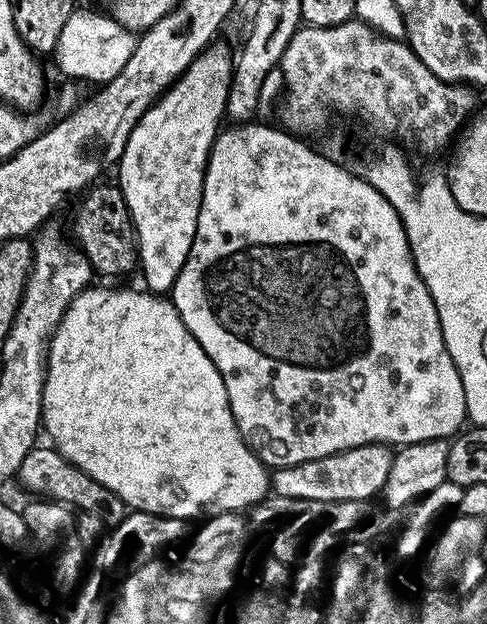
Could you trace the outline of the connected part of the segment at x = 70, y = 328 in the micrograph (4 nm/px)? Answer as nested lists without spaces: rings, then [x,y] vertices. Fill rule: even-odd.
[[[90,286],[83,289],[67,306],[59,326],[49,339],[49,356],[45,359],[45,385],[43,386],[43,402],[41,403],[41,422],[43,432],[50,436],[52,447],[63,454],[83,474],[91,474],[95,482],[103,482],[111,494],[119,494],[126,509],[134,512],[149,512],[153,516],[168,516],[170,520],[192,522],[196,516],[208,518],[224,512],[237,514],[240,508],[252,509],[254,504],[264,500],[271,488],[271,476],[266,465],[262,464],[241,437],[235,418],[231,414],[231,406],[227,398],[227,386],[223,386],[223,378],[207,358],[203,346],[187,330],[183,318],[178,314],[172,299],[164,295],[137,288],[97,288]]]

